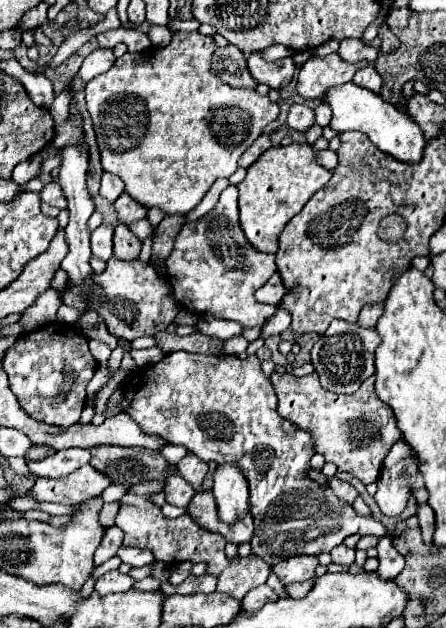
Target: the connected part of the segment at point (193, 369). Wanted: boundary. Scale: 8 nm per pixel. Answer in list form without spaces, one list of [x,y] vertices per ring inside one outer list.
[[[177,351],[177,353],[169,353],[165,355],[157,365],[153,367],[145,367],[141,369],[141,381],[137,385],[137,389],[127,389],[125,391],[125,397],[123,397],[123,403],[121,403],[123,411],[127,411],[135,421],[137,425],[149,433],[149,435],[157,435],[161,439],[165,439],[167,443],[173,443],[173,445],[183,445],[189,453],[197,455],[199,459],[203,461],[215,461],[217,465],[237,465],[245,479],[249,481],[249,491],[251,491],[251,515],[253,515],[253,521],[255,521],[255,535],[251,539],[251,551],[259,557],[263,557],[269,565],[277,565],[279,561],[287,559],[287,557],[293,557],[293,555],[319,555],[319,553],[329,553],[335,545],[341,545],[345,537],[353,535],[353,533],[359,533],[359,535],[377,535],[377,537],[383,537],[387,535],[387,529],[385,525],[381,525],[377,519],[373,517],[359,517],[351,505],[339,501],[335,497],[335,493],[329,489],[329,487],[323,487],[321,491],[321,485],[311,481],[307,477],[307,471],[309,471],[309,459],[313,457],[313,439],[309,433],[303,433],[301,429],[297,429],[295,425],[291,425],[289,421],[281,419],[279,413],[277,413],[277,395],[275,395],[275,389],[271,385],[271,381],[263,375],[261,371],[261,363],[255,355],[247,357],[247,359],[239,359],[237,355],[203,355],[203,353],[189,353],[189,351]]]

